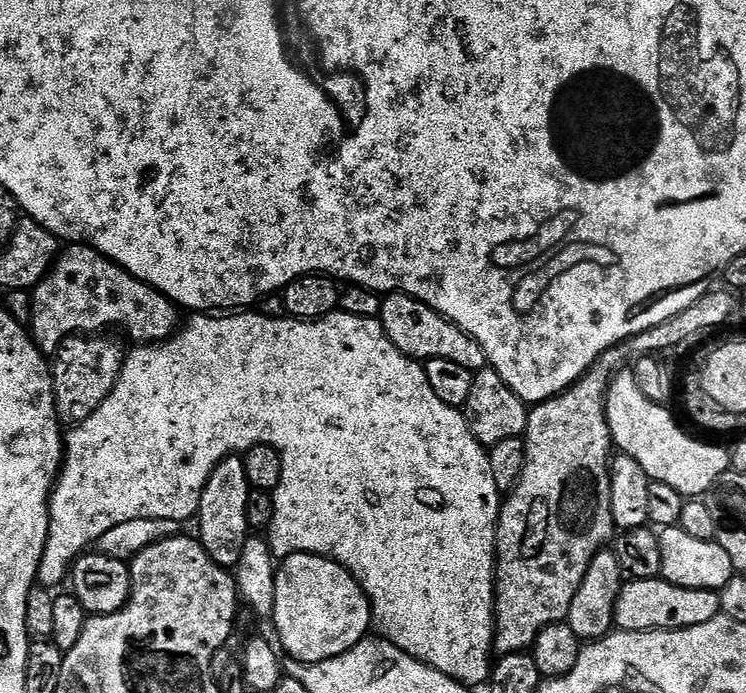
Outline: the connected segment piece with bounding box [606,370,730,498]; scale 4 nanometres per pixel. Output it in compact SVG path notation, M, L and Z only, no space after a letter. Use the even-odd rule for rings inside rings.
M617 371L608 381L606 407L613 445L623 455L634 458L634 462L646 470L649 480L666 482L666 486L674 486L674 490L686 498L700 498L712 491L723 472L729 471L729 449L687 436L672 417L671 407L650 402L650 398L638 390L635 371Z

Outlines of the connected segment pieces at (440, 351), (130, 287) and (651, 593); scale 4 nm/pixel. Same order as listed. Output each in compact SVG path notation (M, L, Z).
M404 292L387 293L380 301L378 319L390 342L394 342L394 346L398 346L398 350L402 350L402 354L412 360L423 362L446 358L450 362L458 362L458 366L466 366L474 374L485 367L484 351L473 336L466 334L466 330L462 330L422 301L415 300L413 296L407 296Z
M83 244L65 247L51 270L44 275L44 281L31 289L30 293L30 331L40 351L45 354L55 353L56 347L67 336L112 330L108 328L121 328L128 332L129 338L136 340L132 342L155 344L173 335L182 320L177 305L157 288L143 284L125 268Z
M629 579L618 594L615 627L622 632L667 632L710 622L721 615L719 591L674 586L670 581Z

